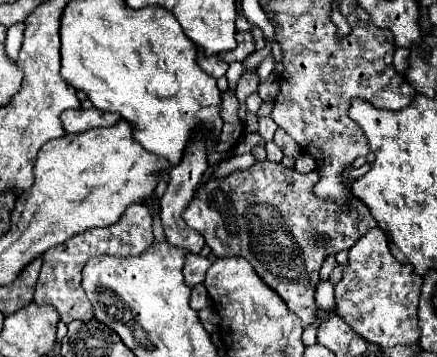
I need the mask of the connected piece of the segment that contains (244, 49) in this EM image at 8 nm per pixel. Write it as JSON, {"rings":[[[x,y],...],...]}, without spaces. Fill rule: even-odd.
{"rings":[[[248,31],[248,33],[238,33],[238,47],[232,49],[230,53],[222,53],[220,57],[222,57],[224,61],[232,63],[232,61],[242,61],[242,59],[246,59],[252,51],[254,51],[254,39],[252,39],[252,33]]]}

